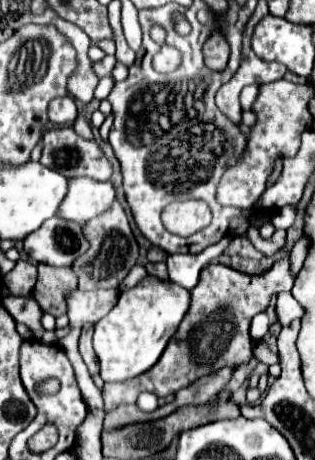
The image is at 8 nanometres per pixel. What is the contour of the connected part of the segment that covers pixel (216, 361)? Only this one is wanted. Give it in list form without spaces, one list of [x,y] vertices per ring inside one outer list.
[[[289,259],[275,263],[263,275],[245,275],[221,263],[211,263],[201,271],[199,283],[191,289],[191,305],[187,315],[183,317],[175,339],[163,351],[159,363],[145,371],[143,375],[119,383],[103,385],[105,411],[115,409],[123,403],[135,403],[137,395],[143,391],[151,391],[157,397],[175,395],[179,389],[191,385],[195,379],[207,375],[209,371],[217,371],[221,367],[237,369],[239,365],[249,363],[251,359],[251,335],[249,323],[251,319],[265,311],[269,299],[281,291],[291,291],[293,277],[289,271]]]

